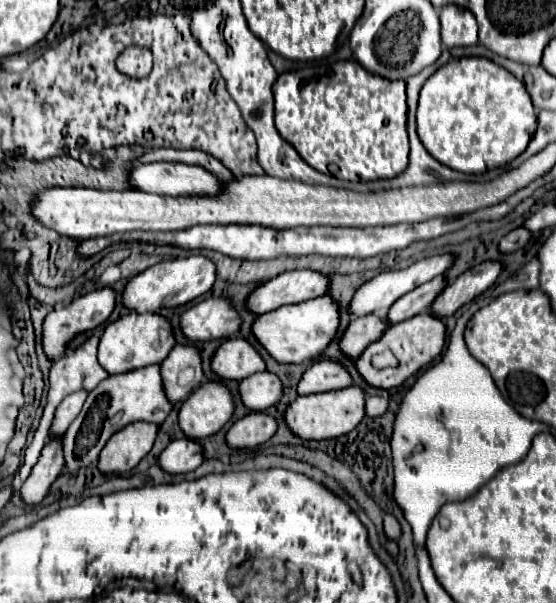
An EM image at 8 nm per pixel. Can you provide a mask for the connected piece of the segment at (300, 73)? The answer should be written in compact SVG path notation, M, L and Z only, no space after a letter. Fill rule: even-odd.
M339 60L333 64L321 64L321 66L307 66L301 70L289 70L279 74L277 82L273 84L275 94L275 126L279 134L299 152L299 156L317 168L323 174L333 174L343 180L351 182L367 182L367 180L379 180L379 178L395 178L407 168L407 156L409 156L409 138L407 138L407 96L405 96L405 82L403 80L383 80L367 70L357 60Z

